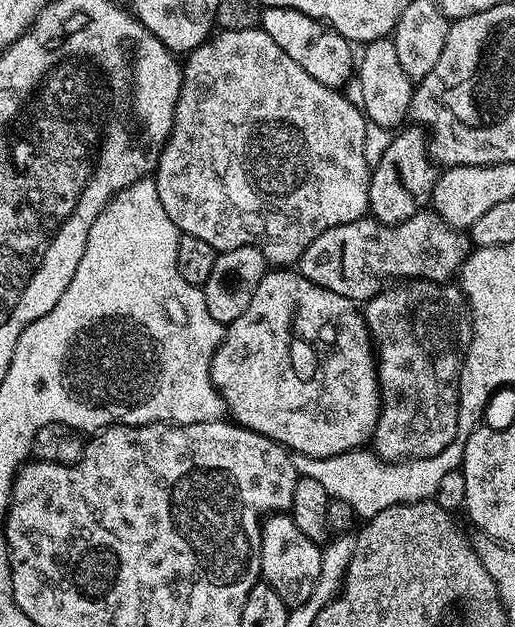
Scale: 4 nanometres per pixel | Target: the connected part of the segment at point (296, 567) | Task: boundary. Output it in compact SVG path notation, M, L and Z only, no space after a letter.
M291 513L269 514L260 523L260 572L263 581L268 582L270 588L274 588L274 592L278 592L278 596L282 596L282 600L289 608L300 606L306 600L310 600L310 592L314 592L314 584L322 581L319 576L323 558L321 551L318 543L310 540L310 536L306 536L306 532L302 532L302 528L298 528L298 524L294 524Z

